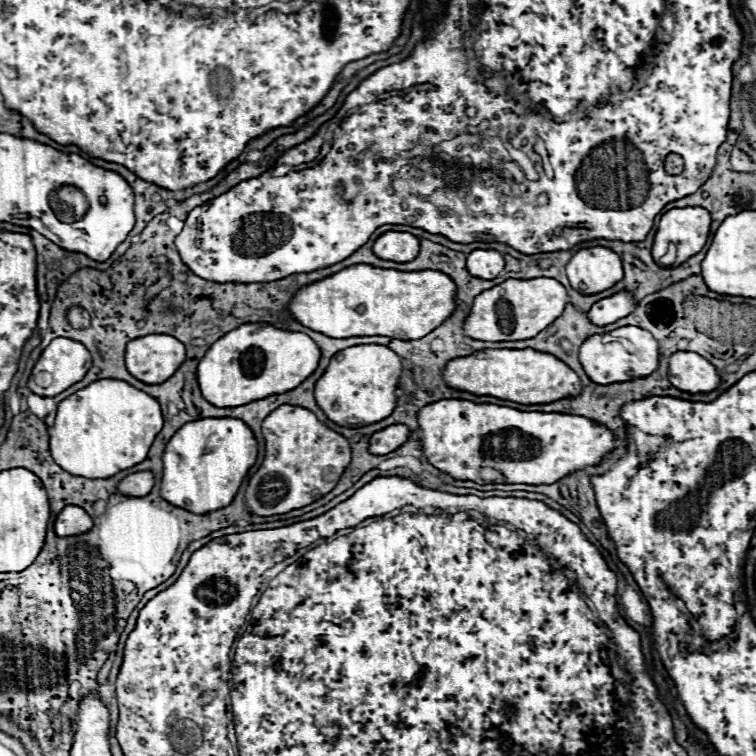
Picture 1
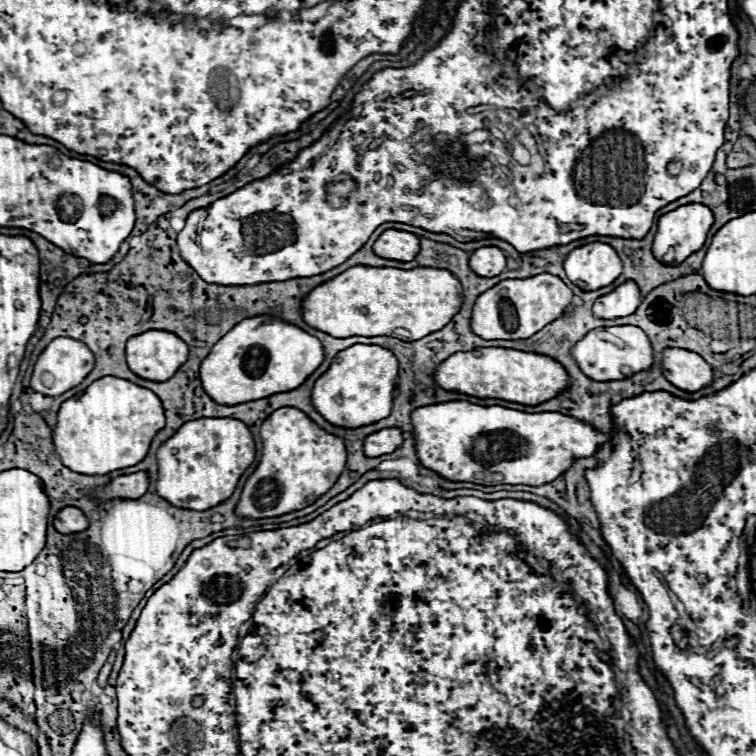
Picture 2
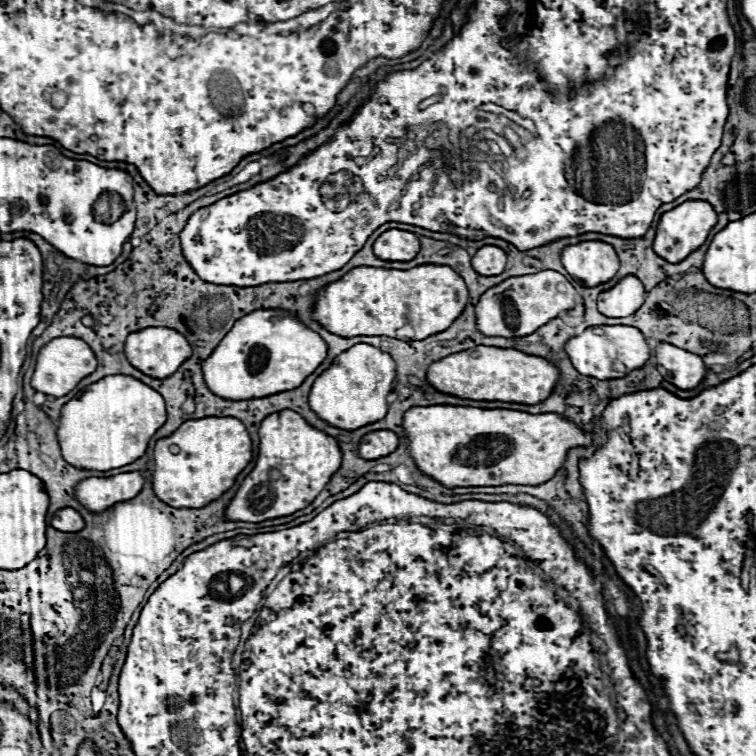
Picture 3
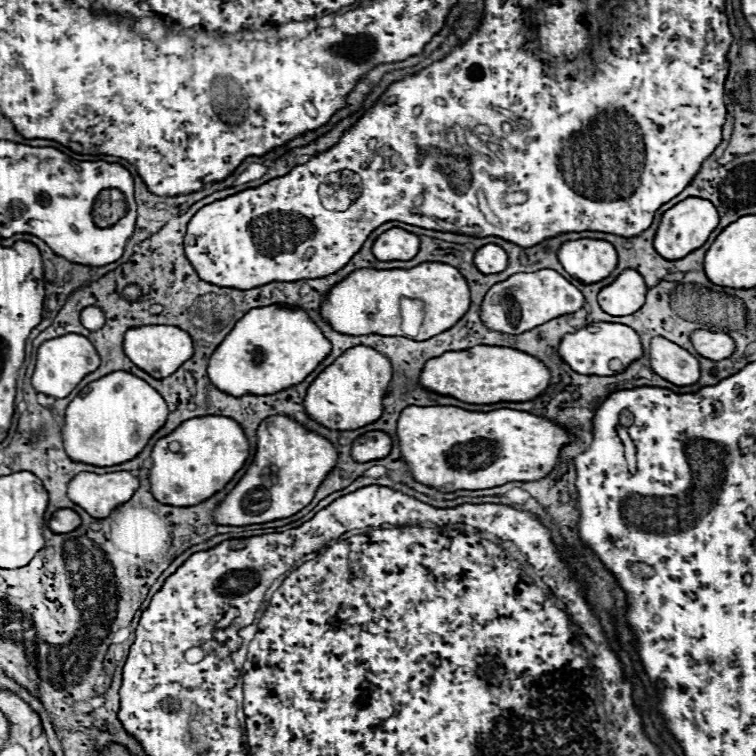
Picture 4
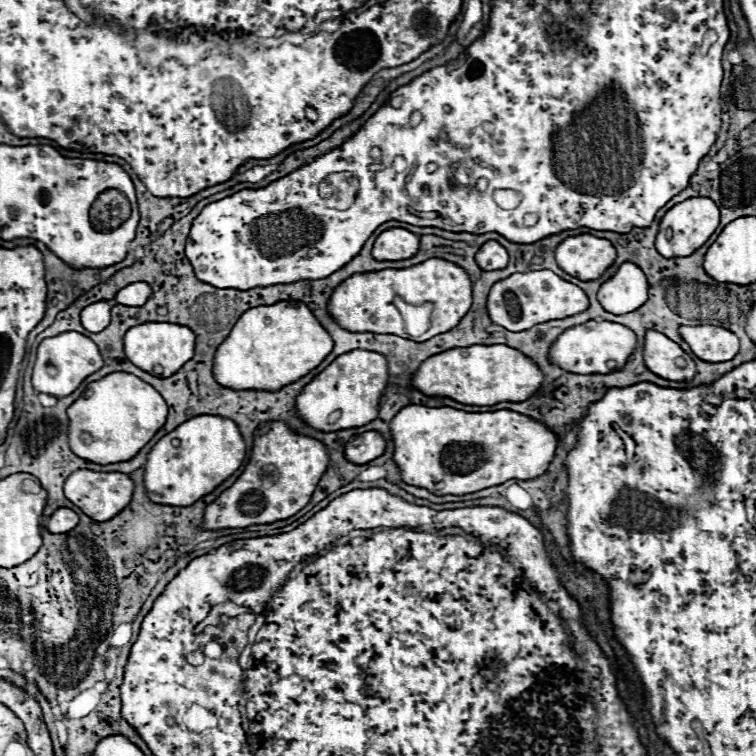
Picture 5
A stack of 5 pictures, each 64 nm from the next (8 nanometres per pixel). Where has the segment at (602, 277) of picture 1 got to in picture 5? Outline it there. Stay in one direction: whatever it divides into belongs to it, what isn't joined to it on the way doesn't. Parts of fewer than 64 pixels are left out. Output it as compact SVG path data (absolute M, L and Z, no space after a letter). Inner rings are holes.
M580 234L566 238L556 248L556 262L558 266L578 278L578 280L596 280L600 278L616 260L614 246L604 240L590 234Z

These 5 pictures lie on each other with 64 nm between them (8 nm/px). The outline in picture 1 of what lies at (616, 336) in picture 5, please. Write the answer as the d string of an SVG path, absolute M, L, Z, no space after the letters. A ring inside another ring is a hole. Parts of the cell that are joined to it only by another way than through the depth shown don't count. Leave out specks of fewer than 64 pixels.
M624 326L618 330L612 330L610 334L594 334L580 346L580 364L596 384L614 384L614 382L628 382L630 374L634 378L650 376L658 368L658 342L654 336L638 326ZM622 340L628 340L632 344L632 350L628 350Z

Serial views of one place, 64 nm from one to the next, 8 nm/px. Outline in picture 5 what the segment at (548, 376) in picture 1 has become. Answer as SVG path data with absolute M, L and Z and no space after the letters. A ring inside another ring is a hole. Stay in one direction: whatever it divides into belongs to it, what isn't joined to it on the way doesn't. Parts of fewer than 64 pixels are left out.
M474 344L468 348L452 348L440 352L424 360L412 378L412 386L428 396L444 396L472 406L524 402L542 386L542 382L544 372L536 366L536 362L528 360L528 356L524 356L520 350L504 344Z

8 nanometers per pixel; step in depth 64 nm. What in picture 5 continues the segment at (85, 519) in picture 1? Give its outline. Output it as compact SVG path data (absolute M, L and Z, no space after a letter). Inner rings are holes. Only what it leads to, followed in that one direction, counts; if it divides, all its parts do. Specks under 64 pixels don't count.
M58 508L52 516L50 516L50 522L48 522L48 530L52 534L64 534L64 532L70 532L72 528L78 526L78 514L72 512L70 508Z

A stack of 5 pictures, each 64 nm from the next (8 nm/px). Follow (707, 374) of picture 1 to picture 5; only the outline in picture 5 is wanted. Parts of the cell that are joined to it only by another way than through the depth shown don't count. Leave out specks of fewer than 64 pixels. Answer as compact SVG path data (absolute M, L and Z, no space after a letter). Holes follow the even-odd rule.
M646 332L644 362L660 378L672 382L690 382L696 376L694 360L672 340L660 332Z

